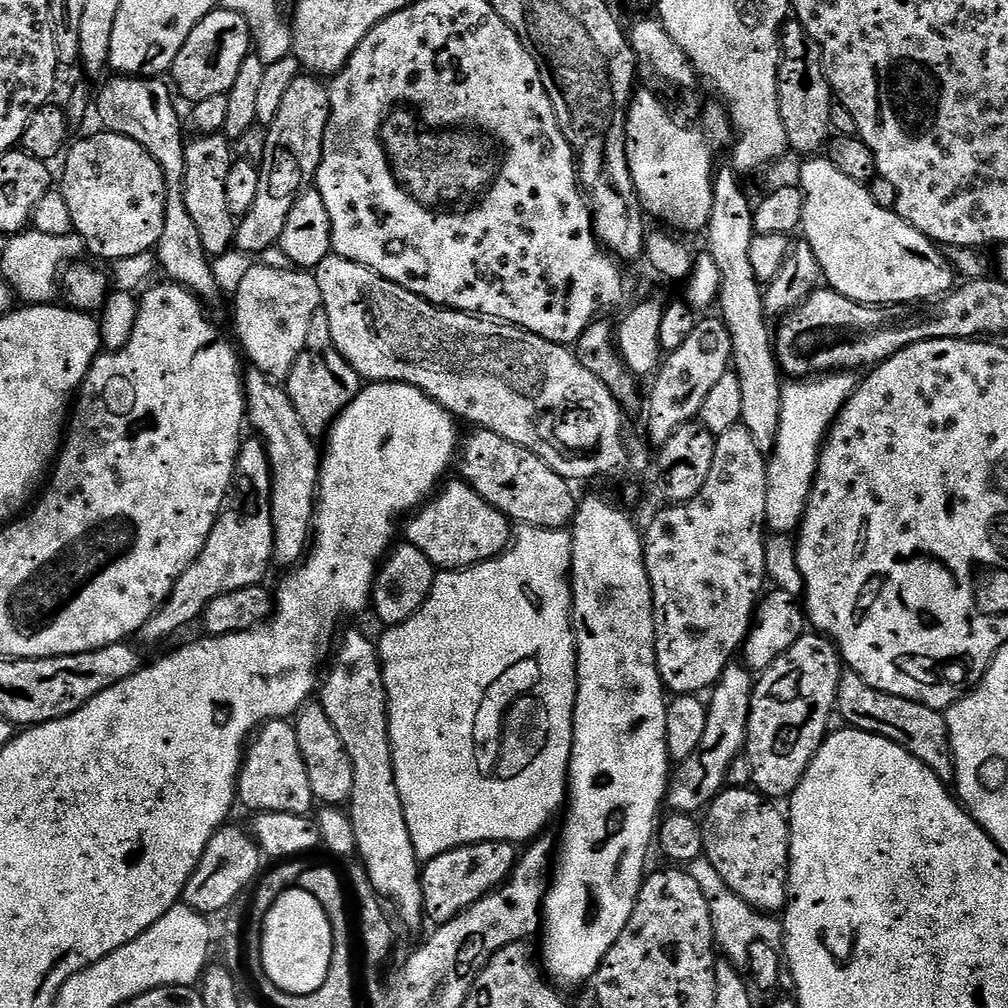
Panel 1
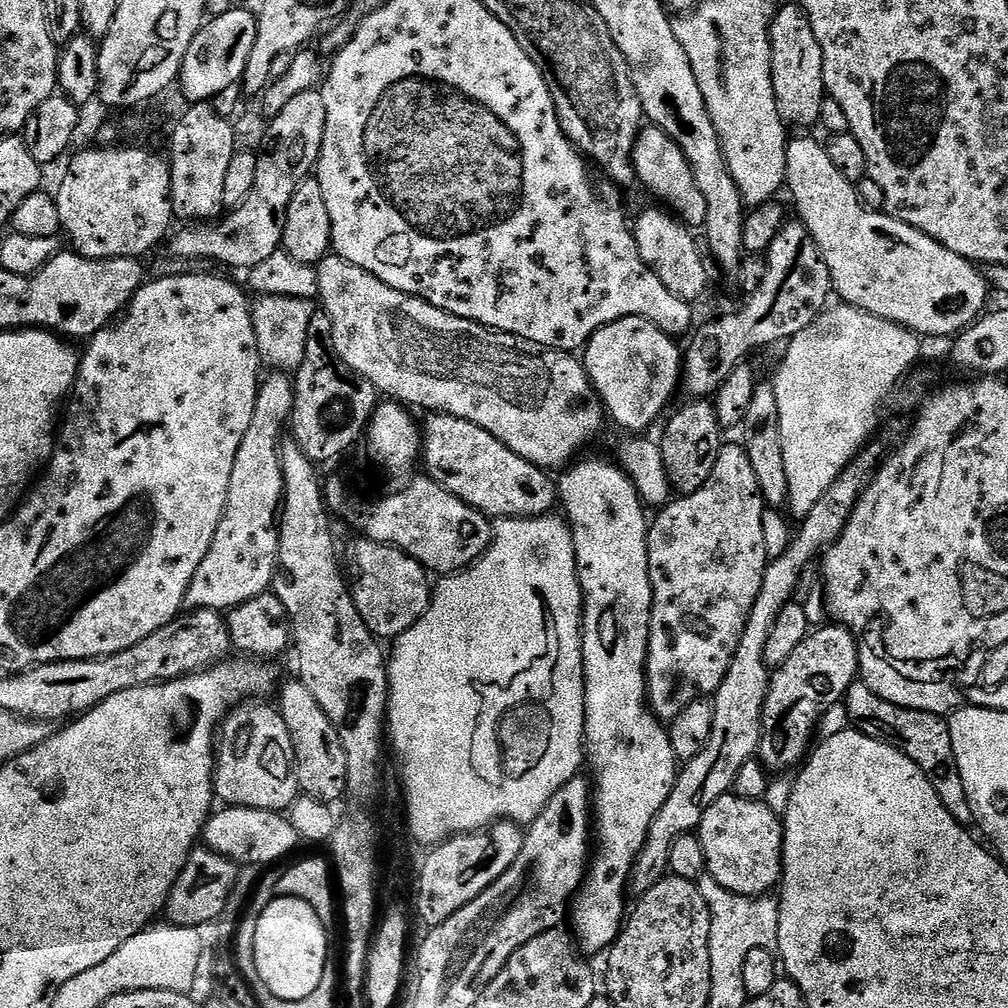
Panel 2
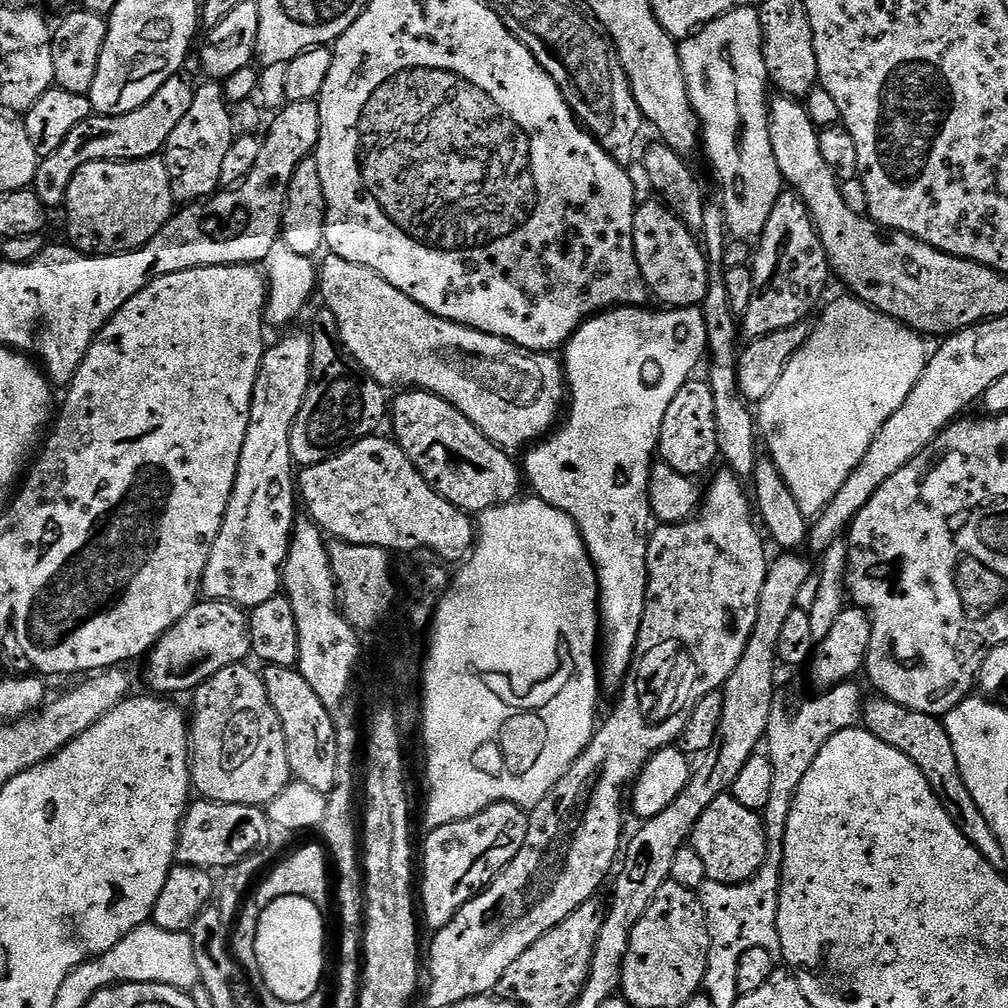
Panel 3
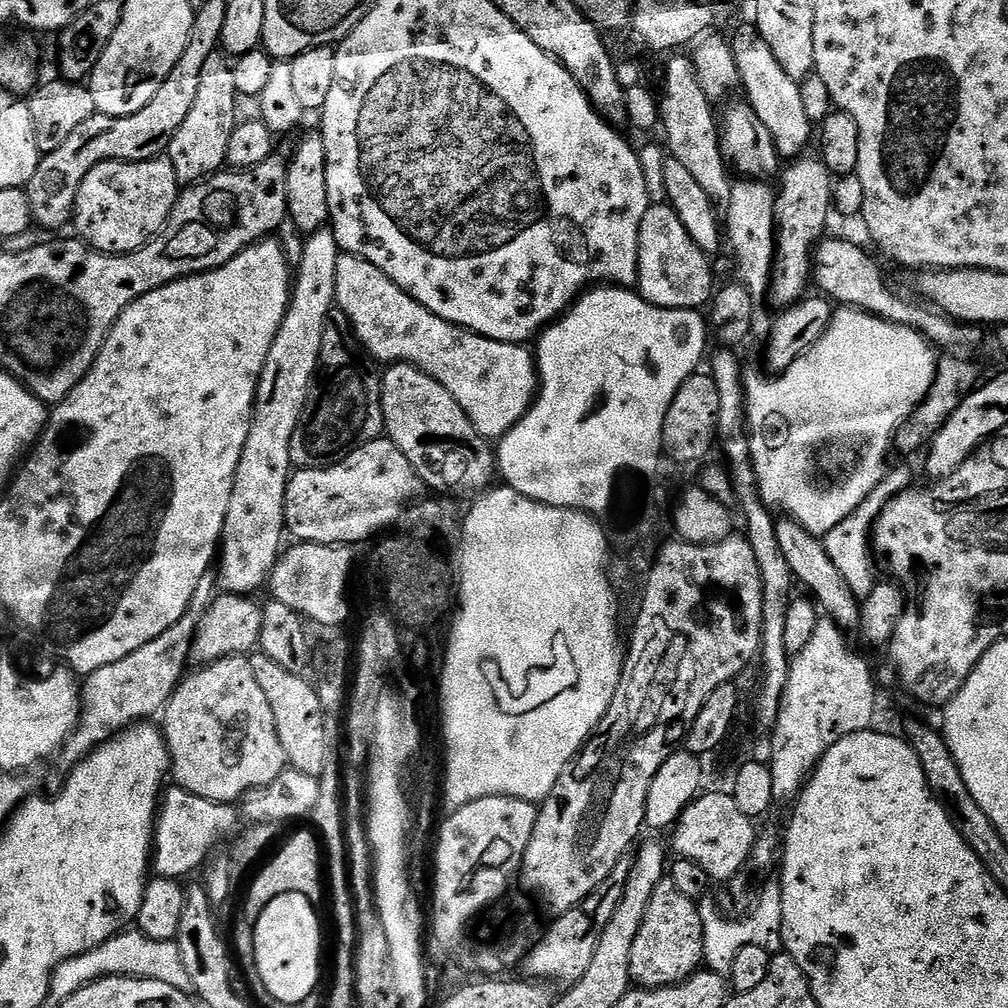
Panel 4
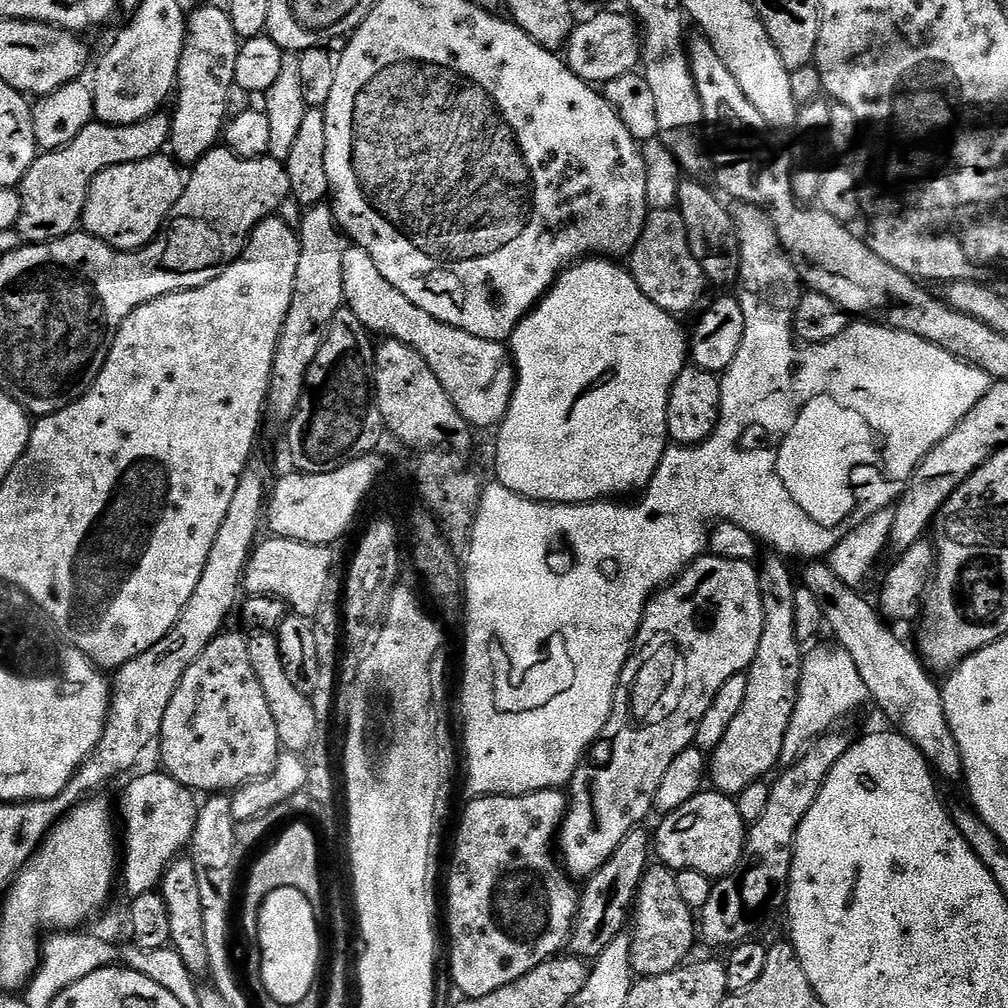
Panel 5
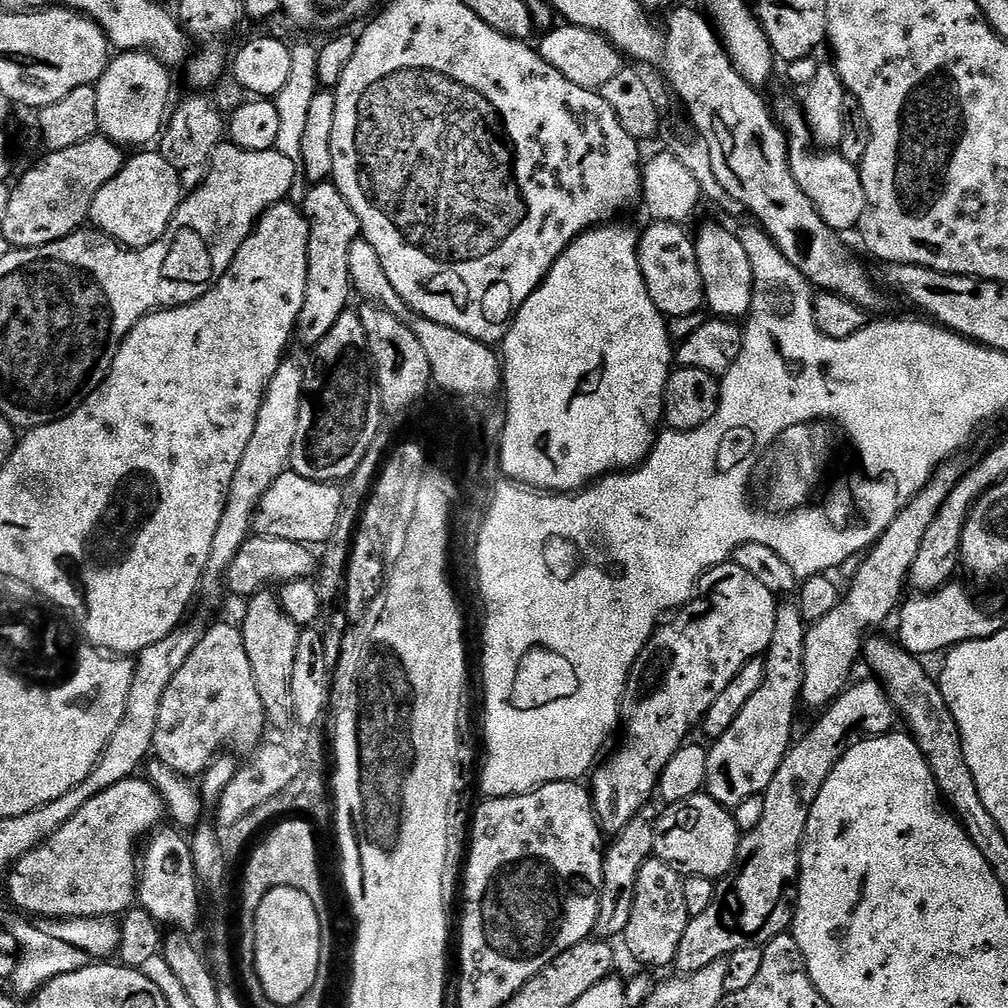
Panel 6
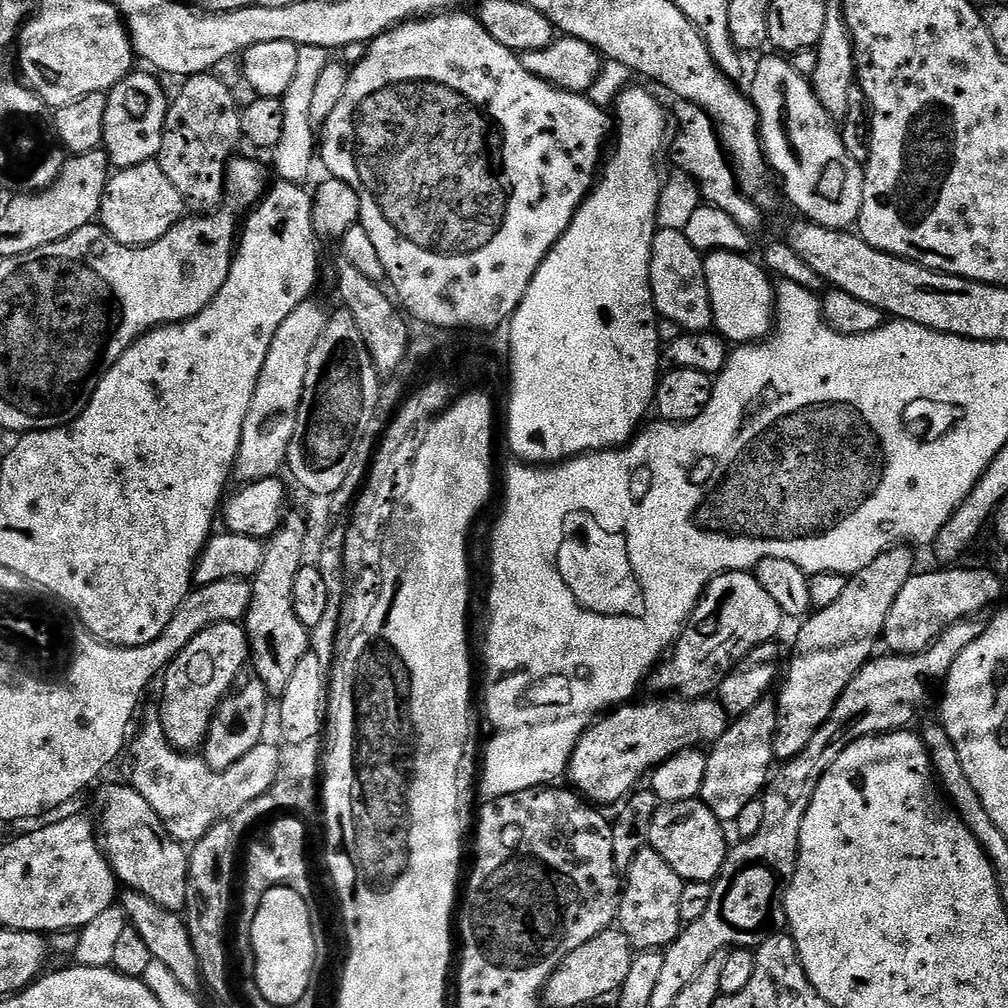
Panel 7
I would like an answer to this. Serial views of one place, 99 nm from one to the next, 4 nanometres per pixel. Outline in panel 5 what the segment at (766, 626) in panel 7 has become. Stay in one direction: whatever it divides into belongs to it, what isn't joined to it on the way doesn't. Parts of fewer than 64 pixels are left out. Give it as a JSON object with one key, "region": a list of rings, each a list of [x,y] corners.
{"region":[[[705,554],[696,559],[680,577],[653,595],[644,611],[644,621],[641,622],[636,635],[632,656],[626,662],[620,675],[610,718],[604,729],[601,730],[599,740],[588,749],[584,759],[576,767],[576,773],[566,788],[568,811],[564,813],[564,821],[560,823],[558,856],[562,861],[564,871],[569,876],[580,882],[587,881],[588,877],[594,875],[599,868],[606,866],[606,862],[614,854],[614,850],[618,850],[618,846],[622,846],[622,838],[626,838],[626,834],[630,834],[630,830],[643,825],[644,819],[648,815],[653,815],[656,795],[662,786],[662,778],[666,778],[666,770],[670,770],[670,762],[674,762],[674,758],[678,758],[678,754],[682,754],[687,748],[695,745],[698,722],[702,722],[702,714],[706,714],[706,710],[710,710],[710,702],[714,702],[714,694],[718,694],[718,690],[722,690],[722,682],[726,682],[726,678],[734,678],[734,674],[739,672],[747,673],[748,668],[754,662],[754,654],[758,654],[758,642],[761,639],[762,590],[758,586],[758,568],[755,563]]]}

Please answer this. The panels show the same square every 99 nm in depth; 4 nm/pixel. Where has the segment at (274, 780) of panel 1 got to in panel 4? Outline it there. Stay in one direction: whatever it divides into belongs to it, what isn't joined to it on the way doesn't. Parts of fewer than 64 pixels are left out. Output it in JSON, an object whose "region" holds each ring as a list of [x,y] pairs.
{"region":[[[227,656],[213,664],[197,667],[195,671],[193,676],[192,673],[185,675],[180,681],[162,713],[170,776],[175,787],[198,794],[198,798],[232,804],[250,790],[274,782],[286,767],[282,742],[278,742],[278,730],[274,726],[274,710],[270,710],[270,702],[266,702],[266,694],[262,694],[258,678],[254,678],[252,661],[248,656]]]}

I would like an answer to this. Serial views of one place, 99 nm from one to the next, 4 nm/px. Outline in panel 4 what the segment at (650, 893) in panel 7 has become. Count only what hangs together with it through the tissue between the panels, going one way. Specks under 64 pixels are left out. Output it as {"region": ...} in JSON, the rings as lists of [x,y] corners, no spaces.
{"region":[[[665,878],[654,890],[654,898],[650,898],[650,906],[646,910],[646,918],[642,918],[642,930],[638,930],[638,938],[634,938],[634,947],[630,950],[630,974],[632,975],[632,984],[641,989],[650,988],[668,988],[672,984],[681,984],[684,980],[690,979],[692,975],[704,964],[704,935],[702,934],[702,918],[700,917],[700,906],[697,901],[686,898],[678,886],[672,884],[671,879]]]}

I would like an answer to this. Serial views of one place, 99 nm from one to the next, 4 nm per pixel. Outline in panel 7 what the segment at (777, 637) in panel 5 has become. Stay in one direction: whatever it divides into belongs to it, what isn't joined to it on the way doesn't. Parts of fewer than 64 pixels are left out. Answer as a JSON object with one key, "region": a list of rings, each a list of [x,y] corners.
{"region":[[[765,698],[754,710],[746,710],[746,714],[735,717],[707,753],[706,778],[699,799],[722,822],[735,822],[742,809],[763,793],[773,775],[774,738],[778,730],[776,703],[775,699]]]}

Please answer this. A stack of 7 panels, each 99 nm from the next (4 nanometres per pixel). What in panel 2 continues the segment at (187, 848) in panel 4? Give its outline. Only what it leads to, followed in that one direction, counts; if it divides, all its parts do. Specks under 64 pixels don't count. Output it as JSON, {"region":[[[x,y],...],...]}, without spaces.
{"region":[[[224,806],[221,812],[220,809],[213,811],[208,823],[204,825],[202,840],[213,852],[222,854],[238,866],[276,864],[302,844],[298,830],[287,815],[235,806]]]}

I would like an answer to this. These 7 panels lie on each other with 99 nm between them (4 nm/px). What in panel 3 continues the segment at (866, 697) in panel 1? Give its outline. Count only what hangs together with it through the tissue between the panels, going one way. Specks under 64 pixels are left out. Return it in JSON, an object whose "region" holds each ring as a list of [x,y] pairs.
{"region":[[[869,699],[865,703],[862,713],[863,727],[867,728],[869,732],[873,732],[882,742],[905,752],[924,771],[925,778],[932,783],[932,789],[942,797],[947,805],[950,818],[967,834],[969,842],[991,864],[1003,865],[1006,854],[988,819],[984,817],[982,810],[978,810],[978,806],[962,778],[958,758],[954,754],[954,746],[950,742],[950,734],[944,728],[943,719],[915,712],[893,700],[875,699]]]}

